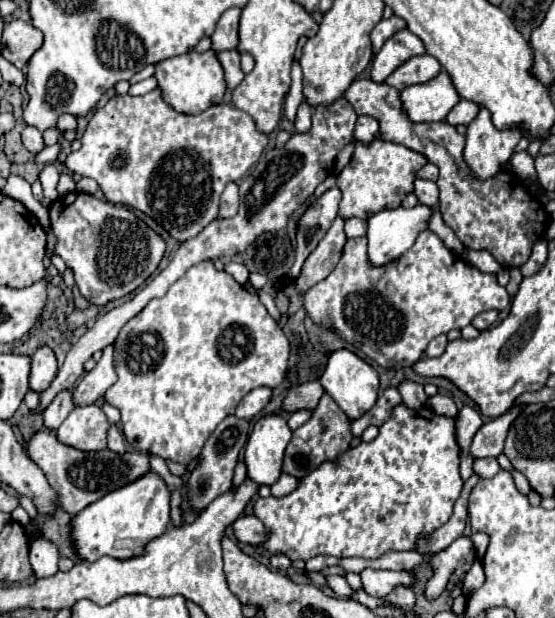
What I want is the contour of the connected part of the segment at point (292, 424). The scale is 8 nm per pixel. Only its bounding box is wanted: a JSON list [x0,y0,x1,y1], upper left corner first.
[287,410,312,431]

